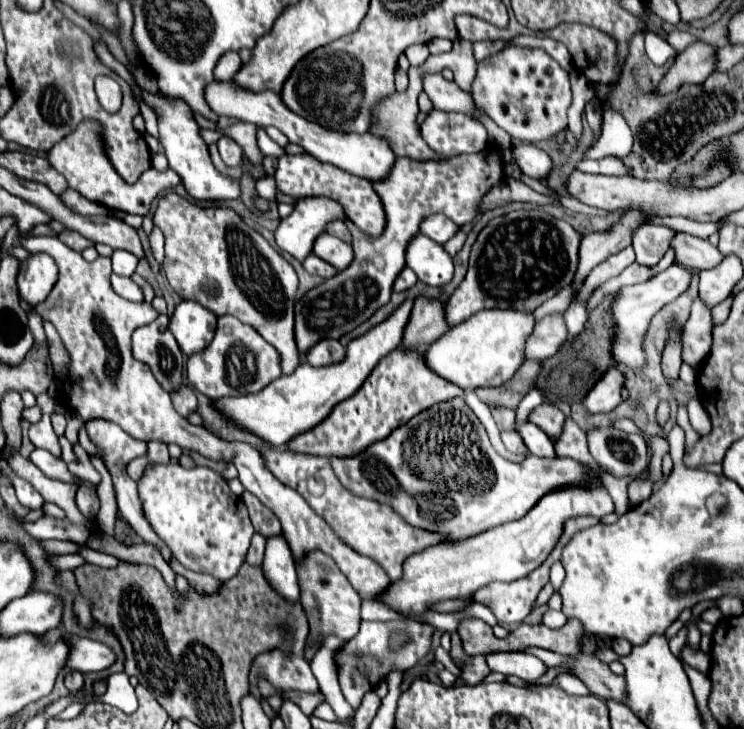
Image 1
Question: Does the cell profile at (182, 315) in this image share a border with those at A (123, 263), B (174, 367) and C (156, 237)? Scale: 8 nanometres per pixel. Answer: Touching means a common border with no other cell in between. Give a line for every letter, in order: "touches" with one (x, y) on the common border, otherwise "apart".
A: apart
B: touches (175, 338)
C: apart

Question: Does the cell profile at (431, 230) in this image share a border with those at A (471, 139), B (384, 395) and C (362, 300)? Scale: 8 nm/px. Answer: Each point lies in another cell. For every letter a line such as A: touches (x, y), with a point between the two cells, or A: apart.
A: apart
B: apart
C: touches (443, 215)

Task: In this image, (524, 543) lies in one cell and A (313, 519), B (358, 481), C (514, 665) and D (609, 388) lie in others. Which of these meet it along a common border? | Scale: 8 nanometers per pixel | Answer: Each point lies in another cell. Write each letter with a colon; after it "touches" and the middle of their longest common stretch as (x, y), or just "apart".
A: touches (382, 590)
B: touches (522, 515)
C: apart
D: apart

